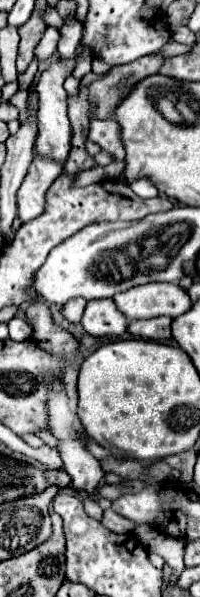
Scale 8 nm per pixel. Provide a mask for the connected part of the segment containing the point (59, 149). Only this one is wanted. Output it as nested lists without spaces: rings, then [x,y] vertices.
[[[75,59],[71,61],[55,61],[49,65],[49,69],[41,75],[39,83],[37,83],[37,93],[39,93],[39,111],[37,111],[37,117],[39,117],[39,135],[37,135],[37,141],[35,141],[35,151],[41,153],[41,155],[47,155],[55,161],[65,161],[67,159],[67,153],[69,153],[69,147],[71,147],[71,125],[69,125],[69,119],[67,119],[67,93],[63,89],[63,81],[65,77],[73,71],[73,63]]]

